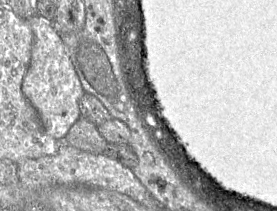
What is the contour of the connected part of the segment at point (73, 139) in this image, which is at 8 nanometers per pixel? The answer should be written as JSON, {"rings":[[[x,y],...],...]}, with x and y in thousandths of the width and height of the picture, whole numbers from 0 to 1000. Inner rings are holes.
{"rings":[[[289,555],[264,588],[227,668],[285,711],[336,730],[375,730],[390,687],[350,602],[303,555]]]}

